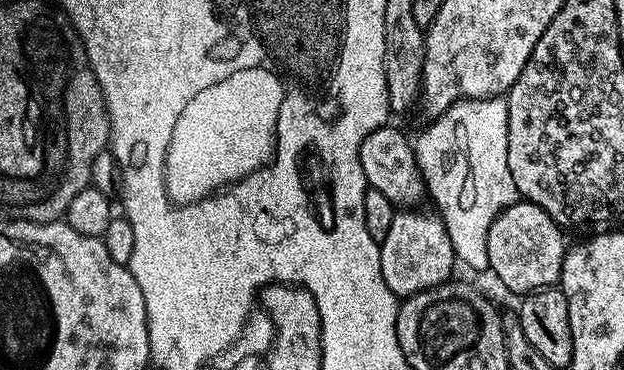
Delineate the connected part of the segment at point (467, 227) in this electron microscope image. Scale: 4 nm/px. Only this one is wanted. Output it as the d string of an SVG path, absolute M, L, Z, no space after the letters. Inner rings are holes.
M466 97L456 102L455 114L471 114L471 144L477 144L477 164L473 170L485 170L473 174L465 172L465 182L455 184L453 192L459 192L461 202L449 202L449 198L434 198L439 192L427 192L435 207L436 213L447 228L447 236L451 236L453 253L472 268L487 269L487 232L491 232L491 224L500 214L515 201L519 195L515 188L515 180L511 180L511 168L507 168L507 116L509 103L504 97L474 98Z

